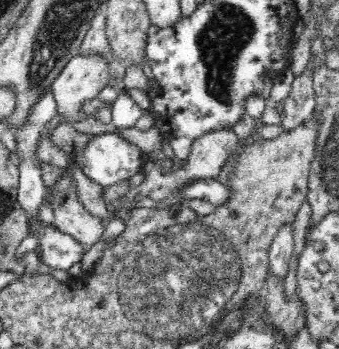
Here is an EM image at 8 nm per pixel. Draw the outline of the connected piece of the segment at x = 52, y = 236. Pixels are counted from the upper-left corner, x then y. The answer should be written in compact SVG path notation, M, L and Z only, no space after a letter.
M53 224L40 232L40 244L37 248L41 253L45 271L62 268L69 270L81 261L81 244L68 234L57 229Z

